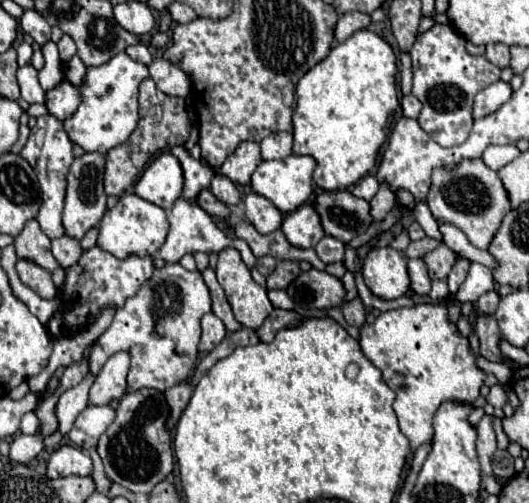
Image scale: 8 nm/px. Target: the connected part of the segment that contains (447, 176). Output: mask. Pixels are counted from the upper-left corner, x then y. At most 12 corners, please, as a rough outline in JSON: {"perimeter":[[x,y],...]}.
{"perimeter":[[482,160],[432,172],[428,206],[486,250],[510,200]]}

